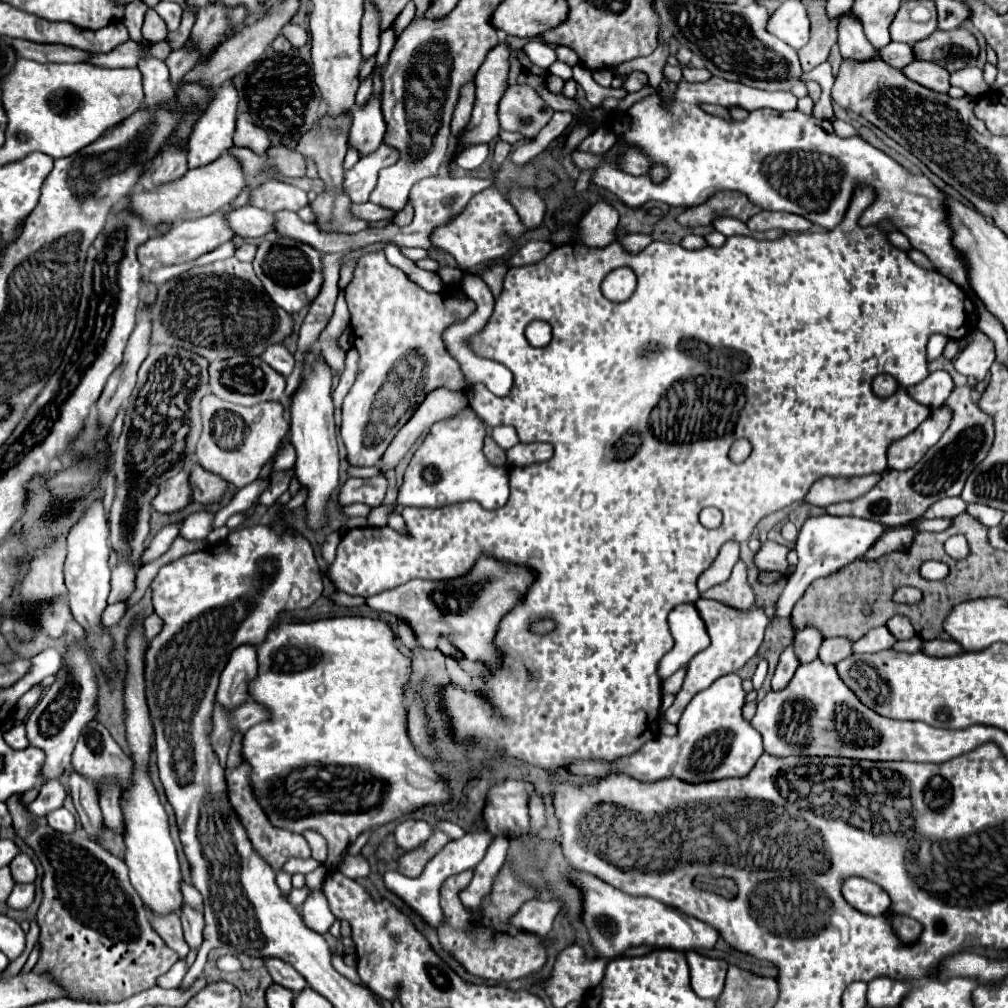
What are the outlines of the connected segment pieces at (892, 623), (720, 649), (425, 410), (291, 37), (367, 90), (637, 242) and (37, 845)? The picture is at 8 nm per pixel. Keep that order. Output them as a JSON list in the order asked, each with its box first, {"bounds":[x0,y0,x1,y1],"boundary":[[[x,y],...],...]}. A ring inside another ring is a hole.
[{"bounds":[886,614,916,640],"boundary":[[[896,614],[894,618],[890,618],[886,626],[892,630],[892,634],[898,640],[908,640],[908,638],[912,638],[916,634],[914,628],[912,628],[912,624],[910,624],[910,620],[906,616],[900,616],[900,614]]]},{"bounds":[662,598,770,724],"boundary":[[[698,598],[696,608],[700,610],[700,616],[706,622],[706,628],[708,628],[708,634],[710,634],[712,642],[710,642],[710,646],[706,650],[698,652],[690,660],[688,672],[686,672],[686,678],[684,678],[684,684],[682,684],[682,690],[678,692],[674,704],[662,714],[662,720],[670,722],[670,724],[678,724],[684,708],[694,698],[694,694],[698,694],[700,690],[708,688],[720,676],[740,670],[758,652],[758,648],[760,648],[760,644],[764,640],[764,630],[766,630],[768,622],[770,622],[762,608],[752,608],[752,610],[742,612],[742,610],[736,610],[736,608],[728,606],[728,604],[724,604],[724,602],[704,600],[704,598]]]},{"bounds":[380,388,468,472],"boundary":[[[448,388],[432,390],[424,398],[424,402],[418,406],[416,414],[406,422],[406,426],[390,442],[384,454],[384,460],[380,462],[380,466],[384,466],[384,472],[394,468],[404,458],[404,454],[414,446],[420,434],[424,434],[432,424],[452,418],[466,406],[468,406],[468,396],[464,396],[464,392],[454,392]]]},{"bounds":[282,24,308,48],"boundary":[[[288,24],[288,26],[284,26],[282,34],[288,38],[288,42],[290,42],[294,48],[302,48],[302,46],[308,44],[308,32],[306,32],[302,26]]]},{"bounds":[355,73,373,106],"boundary":[[[371,73],[370,76],[368,76],[368,78],[366,78],[366,80],[364,80],[364,82],[361,83],[360,87],[356,92],[355,98],[356,104],[358,106],[365,105],[369,100],[369,98],[372,96],[372,94],[373,88],[372,88],[372,73]]]},{"bounds":[620,234,652,252],"boundary":[[[628,234],[626,238],[620,240],[620,244],[622,244],[628,252],[640,252],[640,250],[644,250],[650,242],[652,242],[652,236],[650,236],[650,234]]]},{"bounds":[6,794,178,1004],"boundary":[[[22,794],[10,796],[6,804],[12,814],[16,834],[24,838],[28,846],[32,846],[44,866],[44,896],[36,914],[36,920],[40,924],[42,954],[38,964],[34,966],[36,972],[50,972],[52,976],[56,976],[70,990],[70,996],[74,1000],[84,996],[102,1004],[120,1002],[128,996],[156,986],[156,980],[172,968],[172,964],[178,960],[178,954],[174,950],[168,950],[168,946],[164,946],[164,940],[160,940],[160,936],[152,930],[148,922],[148,910],[144,908],[140,896],[128,880],[128,866],[124,866],[120,858],[106,852],[102,844],[90,840],[82,832],[62,834],[52,830],[46,818],[28,814],[26,806],[22,804]]]}]

